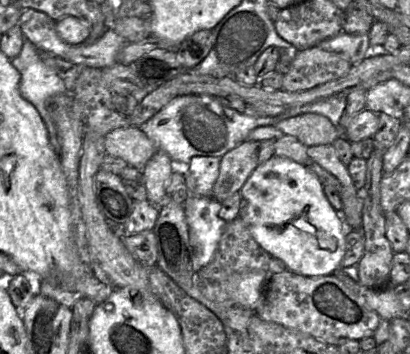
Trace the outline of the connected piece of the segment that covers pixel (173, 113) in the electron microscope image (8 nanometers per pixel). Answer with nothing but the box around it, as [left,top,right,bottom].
[140,94,346,165]

